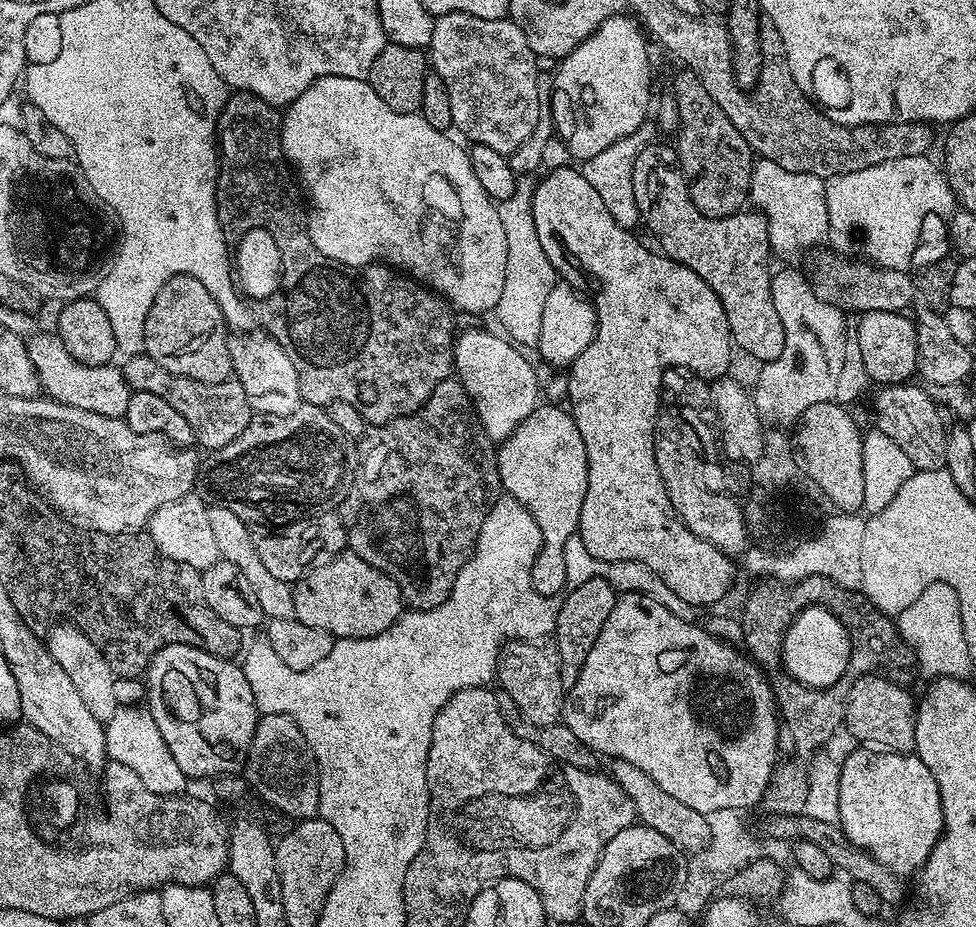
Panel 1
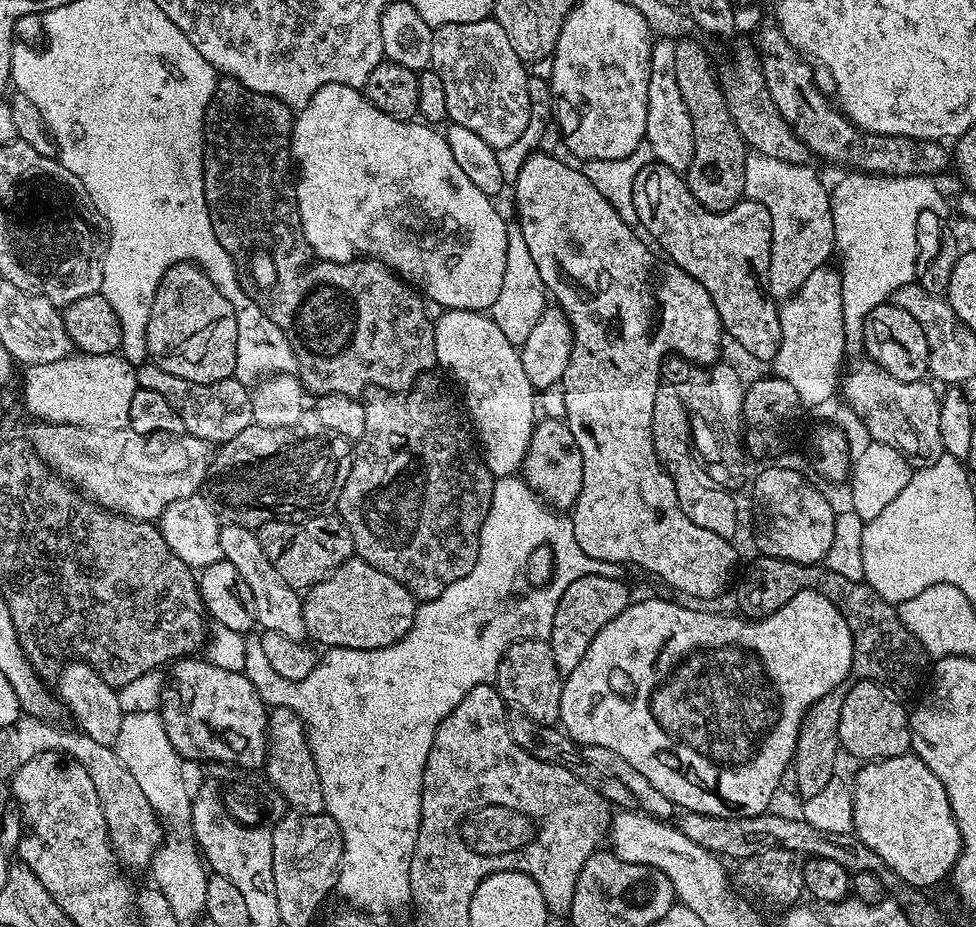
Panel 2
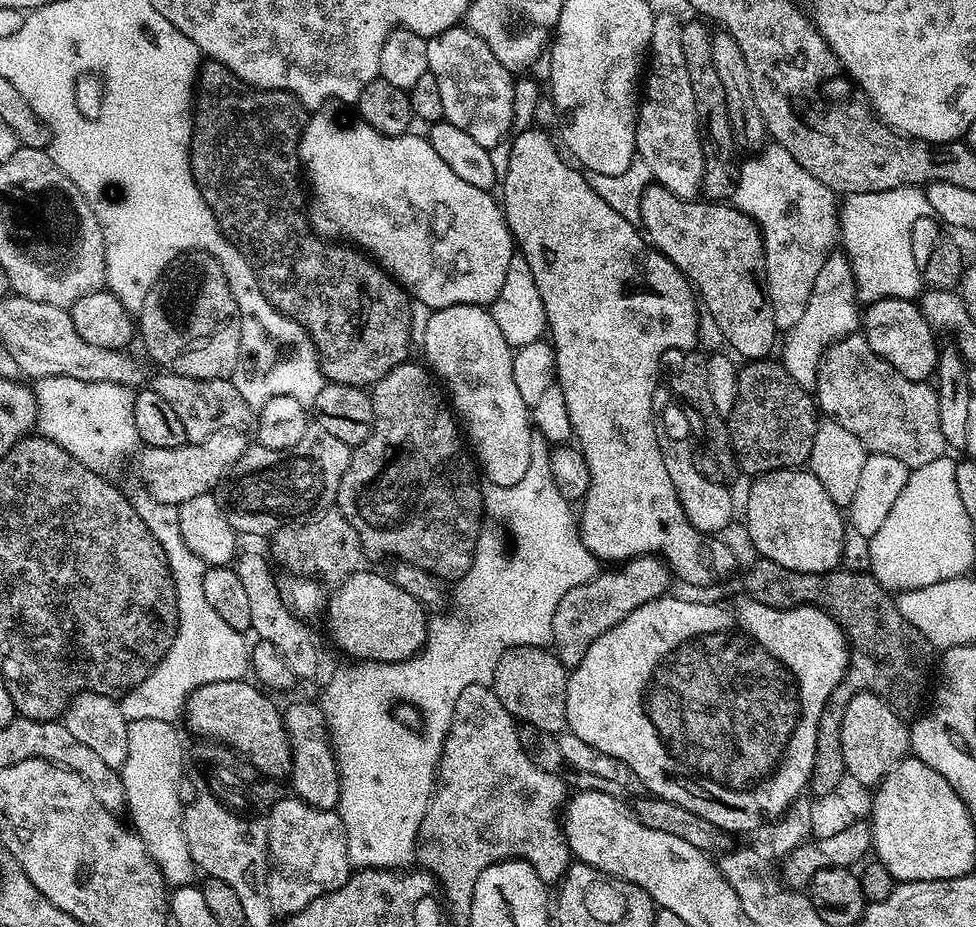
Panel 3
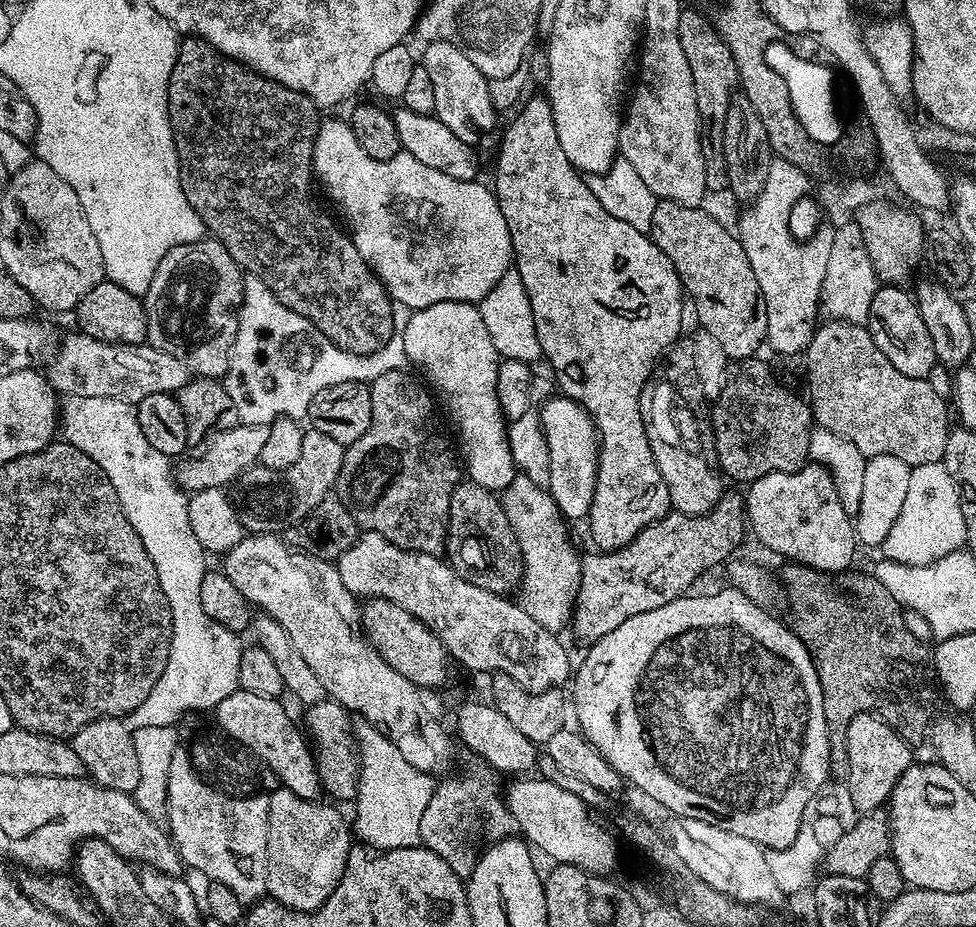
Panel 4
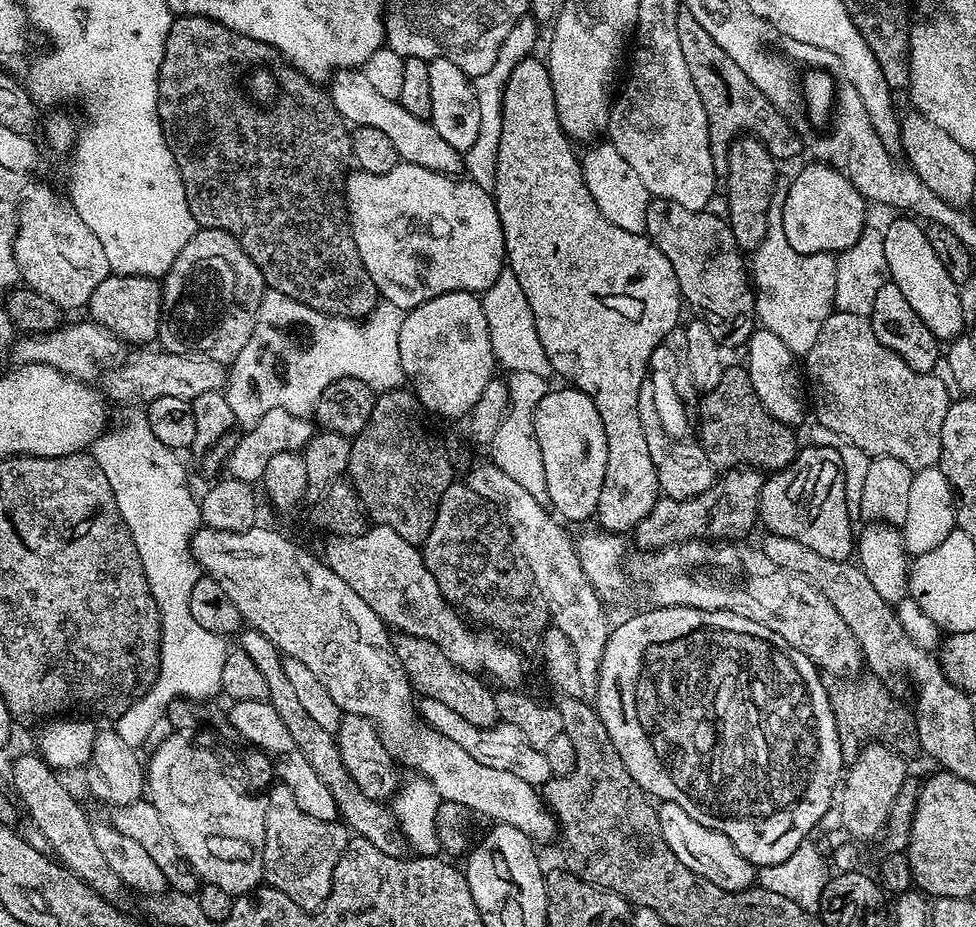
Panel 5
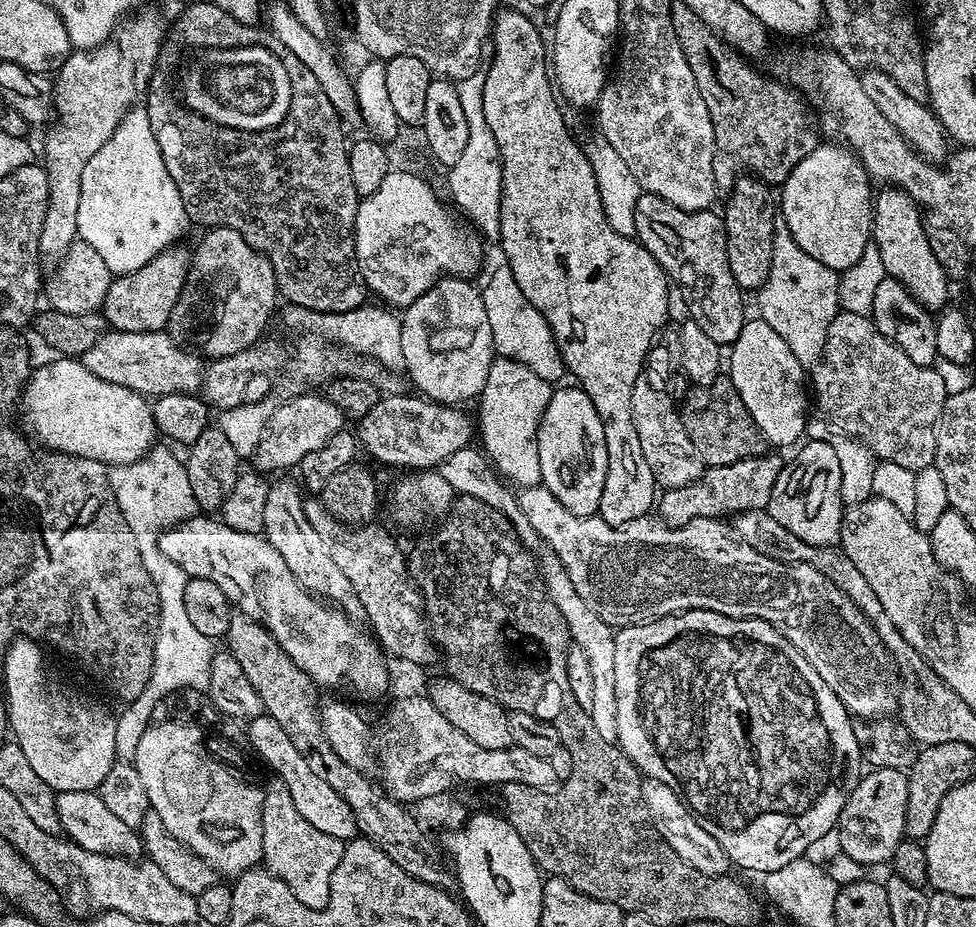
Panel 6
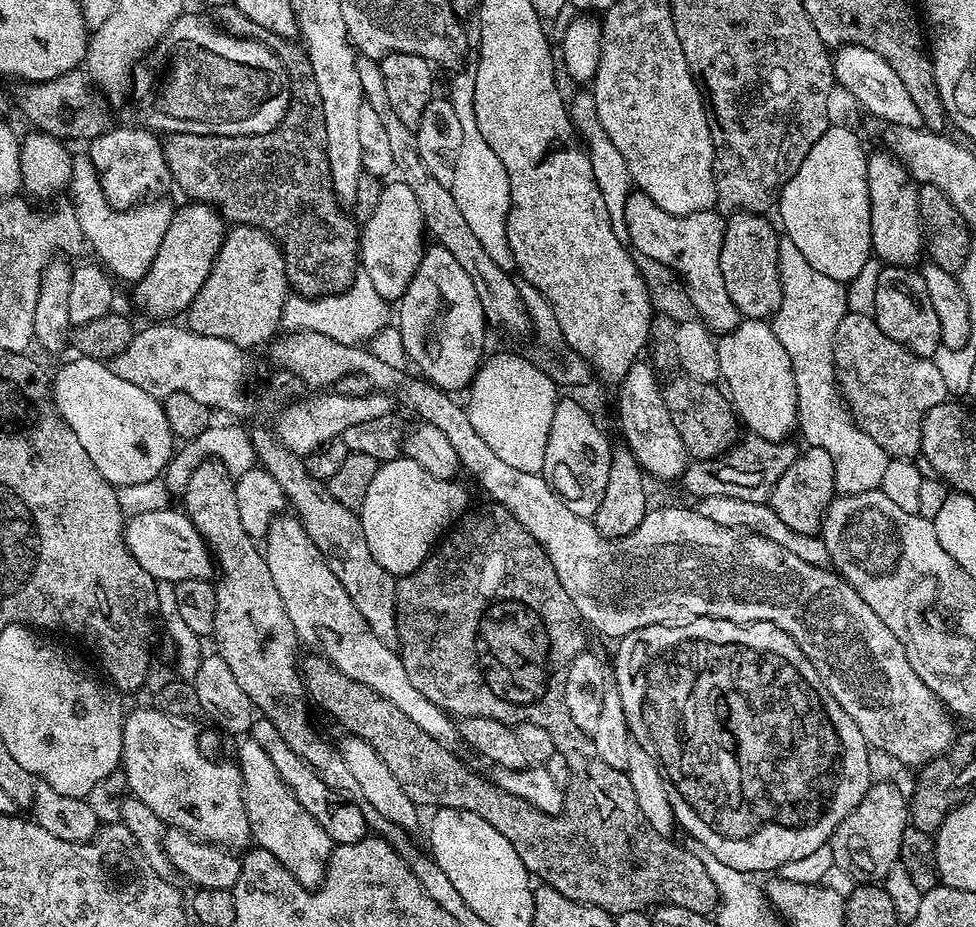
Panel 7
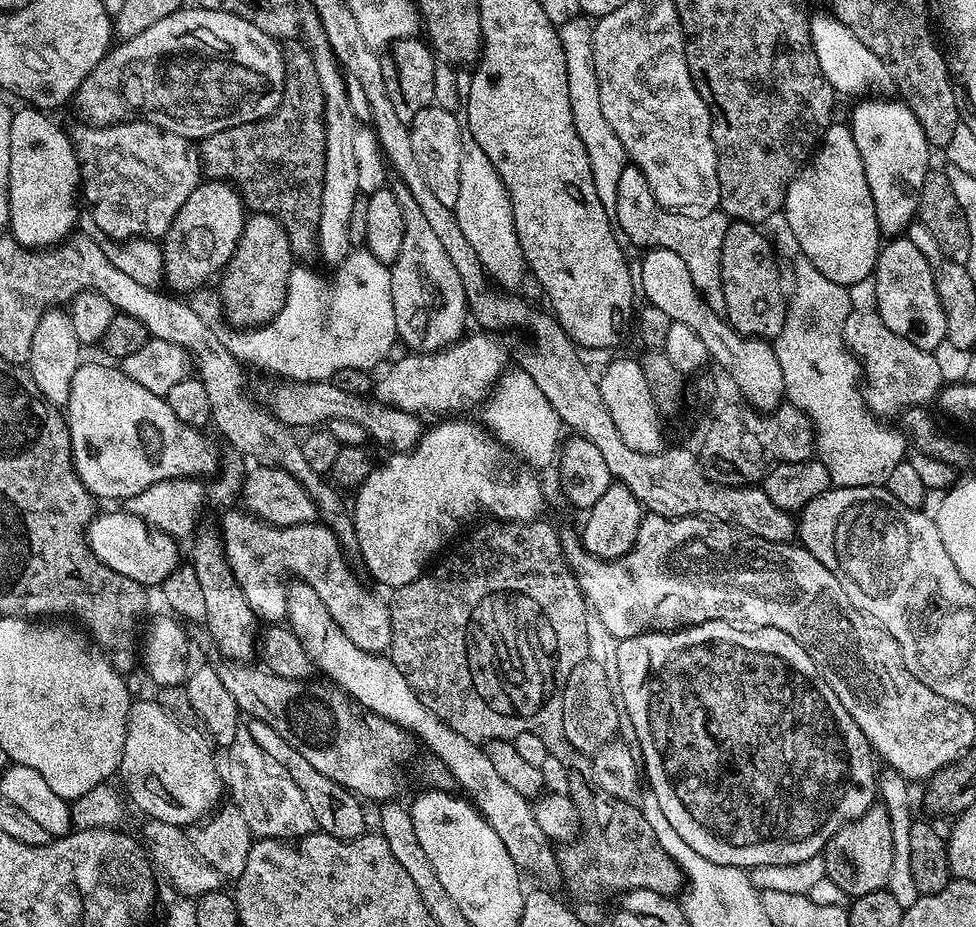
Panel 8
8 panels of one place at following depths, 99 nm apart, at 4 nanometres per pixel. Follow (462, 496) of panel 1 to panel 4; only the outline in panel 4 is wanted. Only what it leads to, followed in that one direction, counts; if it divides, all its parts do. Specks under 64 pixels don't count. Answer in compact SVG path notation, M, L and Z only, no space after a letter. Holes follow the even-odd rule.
M395 368L371 381L370 387L370 430L366 430L366 434L362 434L358 442L345 447L342 470L334 489L335 495L348 507L348 513L364 532L382 534L382 538L394 542L394 546L402 550L443 557L448 543L452 489L462 480L462 464L458 459L453 437L451 440L444 433L444 428L436 417L436 408L432 405L433 393L411 371Z

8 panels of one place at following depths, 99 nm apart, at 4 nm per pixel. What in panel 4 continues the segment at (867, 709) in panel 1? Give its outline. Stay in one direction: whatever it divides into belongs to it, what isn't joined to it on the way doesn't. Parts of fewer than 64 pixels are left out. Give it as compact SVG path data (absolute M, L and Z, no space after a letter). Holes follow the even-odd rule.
M871 712L859 713L850 722L846 732L845 758L849 768L846 781L848 796L857 808L857 813L863 814L887 805L898 778L914 763L913 745L903 740L882 716Z

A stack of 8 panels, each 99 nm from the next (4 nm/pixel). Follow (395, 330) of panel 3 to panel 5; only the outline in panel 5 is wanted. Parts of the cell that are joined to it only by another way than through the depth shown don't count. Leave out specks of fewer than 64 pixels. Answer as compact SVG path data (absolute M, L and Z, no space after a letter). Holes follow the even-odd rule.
M176 16L173 19L170 34L166 34L164 61L158 74L158 118L164 137L168 139L168 147L174 154L174 162L180 171L190 214L200 228L226 230L231 236L235 236L242 250L250 254L254 266L262 270L264 282L268 288L278 290L303 304L309 304L314 309L325 311L329 316L366 318L376 309L378 293L358 254L358 246L354 242L352 225L348 219L347 207L345 207L346 196L342 191L342 180L341 177L336 177L340 172L340 164L336 160L342 159L343 156L347 157L352 150L352 137L349 129L345 127L340 115L336 113L331 95L325 89L323 92L320 89L323 87L319 83L306 79L297 68L293 68L287 62L281 63L280 72L278 71L278 95L271 106L257 106L247 99L244 101L242 97L236 96L235 90L228 88L228 83L232 80L231 74L228 73L228 64L256 64L259 60L266 59L267 56L270 56L270 50L262 42L254 38L246 38L246 34L238 34L205 16Z

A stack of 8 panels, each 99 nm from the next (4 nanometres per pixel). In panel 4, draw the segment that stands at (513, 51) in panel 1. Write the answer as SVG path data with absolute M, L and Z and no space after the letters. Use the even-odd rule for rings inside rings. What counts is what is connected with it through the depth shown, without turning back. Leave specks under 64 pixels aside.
M433 40L423 47L422 66L430 73L430 79L434 82L435 116L446 126L450 126L450 130L454 130L454 134L458 134L462 142L475 145L480 132L490 131L498 116L498 109L492 104L490 80L478 70L478 66L474 66L474 62L457 44Z

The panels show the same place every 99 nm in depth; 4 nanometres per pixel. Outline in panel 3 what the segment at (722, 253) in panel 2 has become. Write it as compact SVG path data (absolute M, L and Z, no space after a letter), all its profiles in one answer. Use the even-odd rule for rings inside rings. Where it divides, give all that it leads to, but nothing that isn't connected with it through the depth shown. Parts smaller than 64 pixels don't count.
M653 182L642 194L639 227L648 243L670 262L674 262L674 266L698 293L703 311L712 314L714 322L718 324L719 330L722 330L723 343L732 347L731 351L737 357L745 356L745 361L763 360L771 353L768 351L775 344L777 347L778 329L764 286L764 239L760 236L760 227L752 221L751 216L742 214L735 206L724 202L700 203L699 199L678 198L661 184Z

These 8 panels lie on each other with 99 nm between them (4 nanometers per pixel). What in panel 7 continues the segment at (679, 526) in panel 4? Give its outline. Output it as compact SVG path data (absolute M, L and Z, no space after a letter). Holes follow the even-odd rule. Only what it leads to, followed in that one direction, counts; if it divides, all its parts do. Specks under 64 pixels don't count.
M745 435L727 452L717 459L695 460L684 469L682 485L692 498L713 496L714 498L742 498L745 502L765 502L771 497L772 488L794 466L798 448L791 444L791 439L767 441L755 435Z

